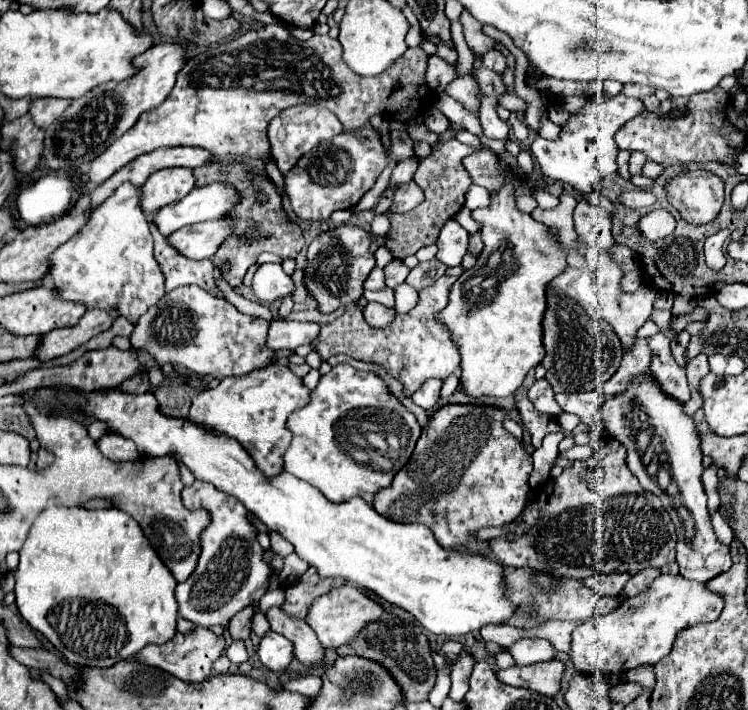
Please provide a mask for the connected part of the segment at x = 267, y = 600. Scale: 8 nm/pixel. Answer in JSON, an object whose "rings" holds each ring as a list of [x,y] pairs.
{"rings":[[[282,587],[276,590],[268,591],[264,594],[259,601],[259,610],[265,612],[271,607],[280,607],[285,602],[285,591]]]}

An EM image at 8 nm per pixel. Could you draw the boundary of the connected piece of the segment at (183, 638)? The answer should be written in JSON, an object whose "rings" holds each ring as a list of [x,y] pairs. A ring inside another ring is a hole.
{"rings":[[[193,628],[189,634],[181,634],[177,632],[175,638],[171,638],[165,644],[151,644],[147,648],[143,648],[135,658],[139,658],[139,662],[147,662],[149,666],[167,670],[169,674],[183,678],[185,682],[203,682],[209,678],[213,662],[221,656],[225,648],[225,638],[213,634],[209,628]]]}

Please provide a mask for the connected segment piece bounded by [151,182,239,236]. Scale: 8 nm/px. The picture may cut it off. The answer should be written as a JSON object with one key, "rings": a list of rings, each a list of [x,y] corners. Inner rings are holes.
{"rings":[[[215,182],[203,188],[191,190],[187,198],[181,198],[179,202],[173,202],[171,206],[163,206],[157,212],[153,212],[151,220],[157,226],[157,230],[163,236],[173,234],[175,230],[205,222],[205,220],[217,220],[225,216],[225,212],[239,200],[233,186],[225,182]]]}

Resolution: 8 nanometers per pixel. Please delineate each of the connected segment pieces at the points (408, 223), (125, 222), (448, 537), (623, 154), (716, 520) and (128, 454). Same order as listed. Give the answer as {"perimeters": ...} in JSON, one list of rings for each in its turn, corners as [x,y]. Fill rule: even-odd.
{"perimeters":[[[[449,140],[447,144],[443,144],[439,150],[435,150],[431,156],[423,158],[419,162],[419,168],[415,172],[415,180],[419,180],[419,186],[425,192],[425,200],[413,208],[411,212],[405,214],[391,214],[391,238],[387,242],[387,248],[391,248],[393,256],[403,260],[405,256],[415,254],[421,246],[427,244],[435,244],[441,228],[445,226],[445,222],[449,218],[453,218],[465,204],[465,194],[471,186],[471,178],[469,174],[463,170],[461,166],[461,158],[471,154],[475,148],[469,144],[459,144],[457,140]],[[413,230],[419,230],[419,234],[415,234]]],[[[125,182],[123,186],[119,186],[119,188],[115,190],[115,194],[113,194],[111,198],[107,198],[107,202],[103,202],[103,206],[99,206],[97,210],[91,212],[87,224],[85,224],[69,242],[61,244],[61,246],[51,254],[49,264],[51,264],[51,266],[49,266],[49,270],[47,270],[47,276],[53,278],[53,290],[55,290],[63,300],[85,304],[87,310],[93,310],[93,308],[107,310],[107,312],[109,312],[109,310],[117,310],[117,314],[123,316],[123,318],[127,318],[131,324],[137,324],[137,320],[139,320],[153,304],[157,304],[157,302],[163,298],[163,294],[167,294],[167,292],[165,292],[165,276],[163,276],[163,272],[161,272],[161,268],[159,268],[159,262],[157,262],[155,256],[153,256],[153,238],[151,238],[151,232],[149,232],[149,222],[147,222],[147,218],[145,218],[141,206],[139,206],[139,188],[127,186],[127,182]]],[[[451,404],[437,410],[429,426],[423,428],[421,438],[413,450],[409,462],[397,472],[389,488],[383,488],[375,494],[373,508],[395,522],[421,522],[431,528],[437,542],[445,548],[465,548],[479,554],[489,554],[487,544],[469,544],[471,532],[485,526],[503,526],[513,522],[525,508],[531,486],[529,474],[533,472],[533,458],[525,452],[521,442],[503,428],[503,420],[507,418],[505,410],[493,406],[459,406]]],[[[619,150],[617,155],[618,173],[625,180],[629,180],[629,178],[631,178],[631,174],[628,170],[630,155],[631,152],[628,150]]],[[[717,510],[717,512],[713,512],[713,516],[711,516],[712,526],[716,533],[717,538],[719,540],[723,540],[725,544],[731,544],[731,526],[727,524],[727,520],[723,518],[723,514]]],[[[107,432],[97,440],[97,448],[101,450],[103,456],[107,456],[109,460],[115,462],[123,462],[123,460],[137,460],[139,452],[135,448],[135,442],[131,438],[123,438],[121,434],[115,432]]]]}

